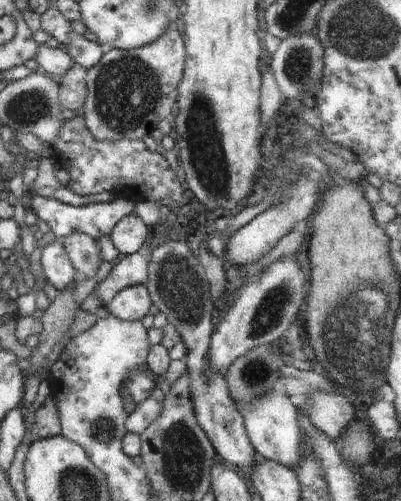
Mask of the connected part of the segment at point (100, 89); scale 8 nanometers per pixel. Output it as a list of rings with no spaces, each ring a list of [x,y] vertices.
[[[172,23],[171,26],[167,27],[167,30],[159,37],[156,38],[154,42],[147,43],[146,45],[131,49],[131,50],[123,50],[112,48],[110,51],[105,53],[102,56],[102,59],[98,60],[98,63],[94,65],[94,67],[87,69],[86,83],[87,83],[87,96],[85,99],[85,104],[83,105],[81,111],[83,111],[82,117],[85,119],[85,124],[89,129],[89,132],[100,141],[106,140],[109,142],[117,142],[119,139],[143,139],[146,133],[152,133],[156,127],[158,127],[158,123],[162,121],[162,119],[172,118],[174,103],[177,101],[177,97],[179,96],[178,84],[180,80],[183,78],[185,68],[185,45],[182,39],[182,34],[179,32],[177,28],[177,24]]]

